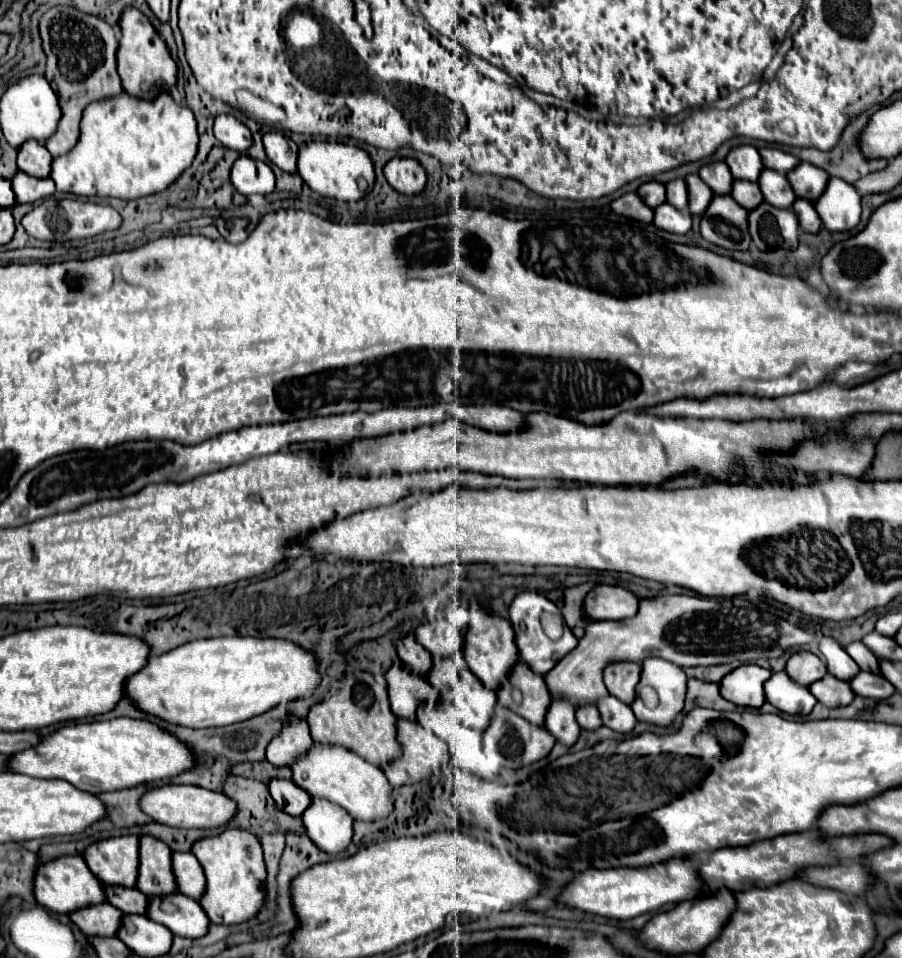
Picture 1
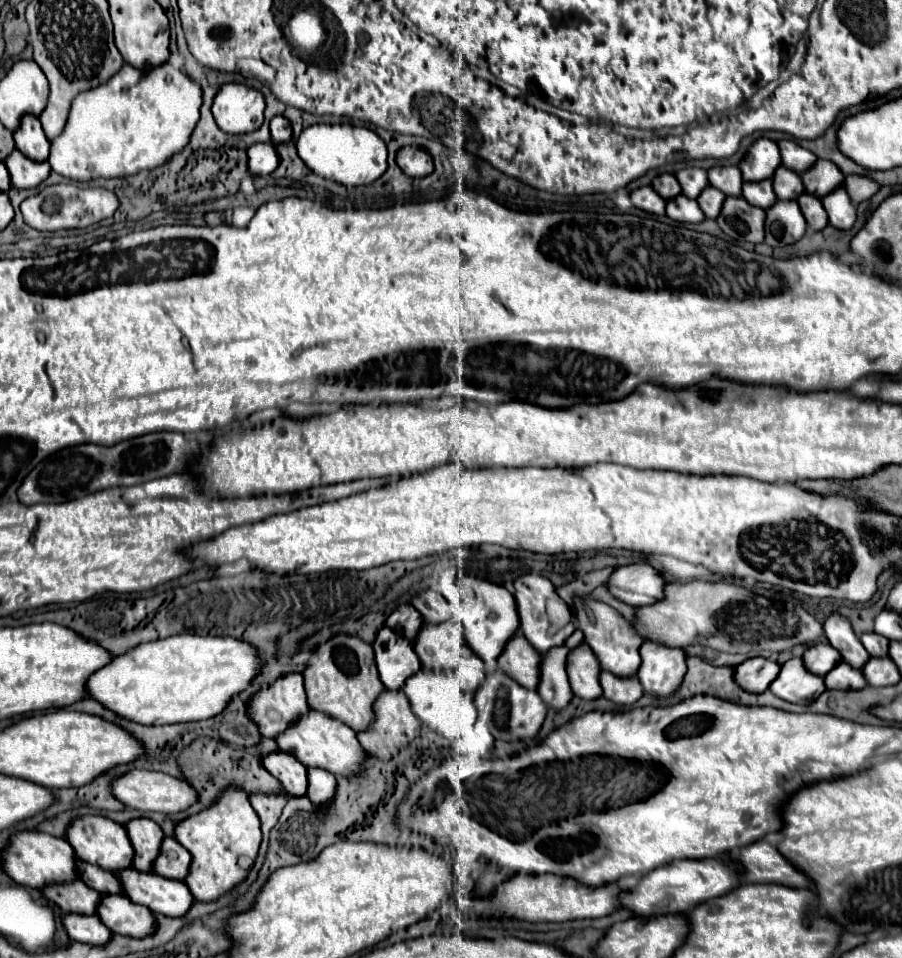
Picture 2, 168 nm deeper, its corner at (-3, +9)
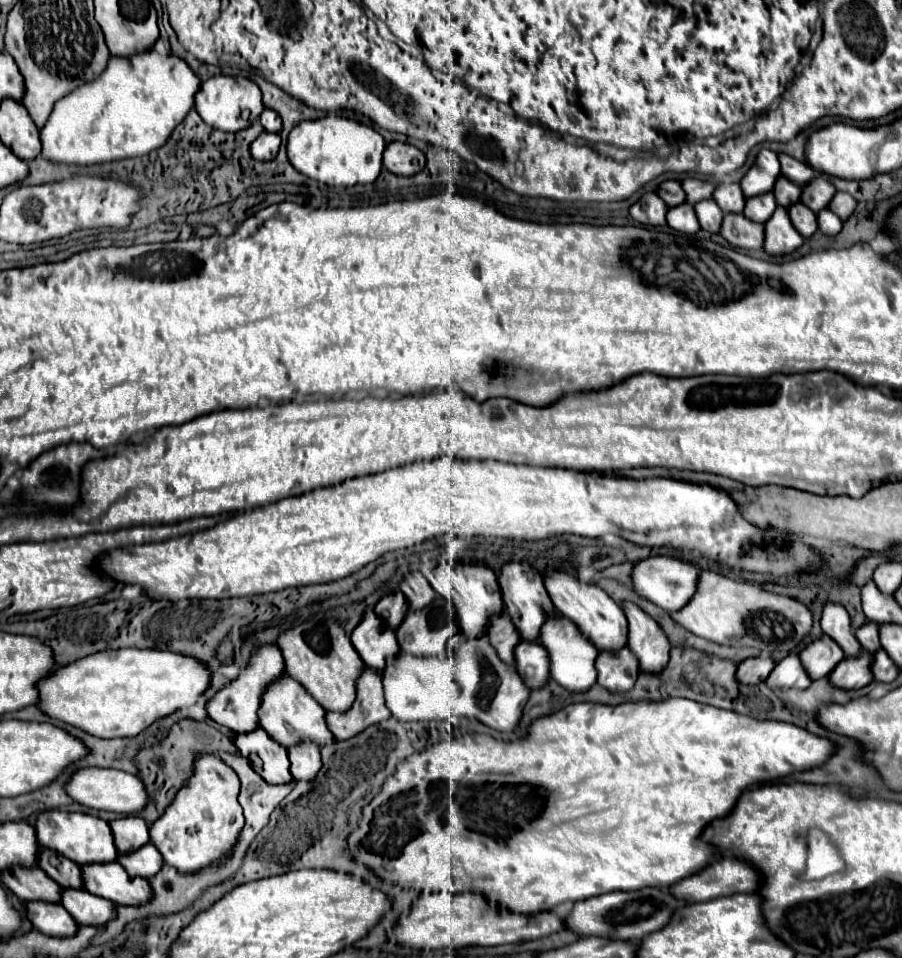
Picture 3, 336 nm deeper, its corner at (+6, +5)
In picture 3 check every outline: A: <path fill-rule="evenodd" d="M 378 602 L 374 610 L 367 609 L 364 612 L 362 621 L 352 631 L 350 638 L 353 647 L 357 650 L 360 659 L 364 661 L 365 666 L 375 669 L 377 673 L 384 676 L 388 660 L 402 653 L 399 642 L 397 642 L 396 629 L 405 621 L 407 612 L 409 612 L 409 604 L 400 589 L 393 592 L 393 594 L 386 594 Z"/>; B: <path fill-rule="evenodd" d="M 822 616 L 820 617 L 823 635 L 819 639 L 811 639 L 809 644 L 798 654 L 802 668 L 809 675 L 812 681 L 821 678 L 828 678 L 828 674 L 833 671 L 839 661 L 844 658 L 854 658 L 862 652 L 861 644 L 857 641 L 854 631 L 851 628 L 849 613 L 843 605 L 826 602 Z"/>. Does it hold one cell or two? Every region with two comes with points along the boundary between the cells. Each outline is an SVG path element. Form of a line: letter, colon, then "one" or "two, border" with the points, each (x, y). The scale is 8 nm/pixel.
A: two, border (374, 610), (380, 620), (387, 627), (395, 631)
B: two, border (823, 634), (827, 635), (841, 649), (844, 657)

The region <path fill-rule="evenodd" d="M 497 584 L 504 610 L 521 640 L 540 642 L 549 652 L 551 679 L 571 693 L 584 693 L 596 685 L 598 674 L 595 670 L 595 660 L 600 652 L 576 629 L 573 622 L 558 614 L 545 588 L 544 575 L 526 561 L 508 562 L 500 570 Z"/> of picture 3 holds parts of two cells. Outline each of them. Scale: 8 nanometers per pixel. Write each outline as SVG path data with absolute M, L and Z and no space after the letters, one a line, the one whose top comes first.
M526 561L508 562L500 570L498 582L504 603L504 610L508 613L514 629L521 636L521 640L540 642L541 629L551 617L558 616L544 584L544 575Z
M561 614L551 617L541 629L540 643L549 652L551 679L561 688L571 693L584 693L596 685L598 674L595 670L595 660L600 652L576 629L573 622Z

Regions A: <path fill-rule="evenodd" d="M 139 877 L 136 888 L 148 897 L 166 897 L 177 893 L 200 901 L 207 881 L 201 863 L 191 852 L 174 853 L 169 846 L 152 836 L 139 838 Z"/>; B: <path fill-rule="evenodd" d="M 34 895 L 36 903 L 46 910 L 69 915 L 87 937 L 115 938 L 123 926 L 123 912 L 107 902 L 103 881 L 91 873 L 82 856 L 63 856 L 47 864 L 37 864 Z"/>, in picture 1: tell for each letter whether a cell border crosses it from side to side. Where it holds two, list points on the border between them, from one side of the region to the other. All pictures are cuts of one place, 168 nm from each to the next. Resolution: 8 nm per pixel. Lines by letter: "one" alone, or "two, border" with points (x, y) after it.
A: two, border (174, 853), (171, 856), (171, 865), (178, 890)
B: two, border (106, 902), (82, 907), (74, 910), (70, 915)

